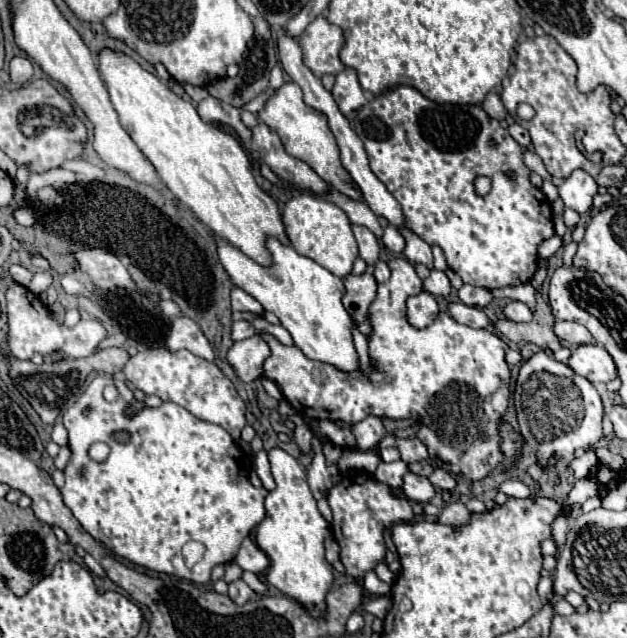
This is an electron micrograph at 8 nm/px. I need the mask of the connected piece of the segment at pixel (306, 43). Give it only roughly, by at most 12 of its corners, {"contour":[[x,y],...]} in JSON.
{"contour":[[324,16],[300,36],[306,66],[314,76],[336,76],[346,38]]}

